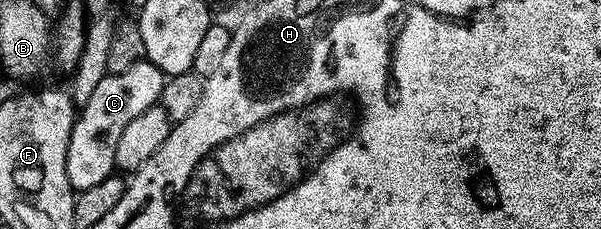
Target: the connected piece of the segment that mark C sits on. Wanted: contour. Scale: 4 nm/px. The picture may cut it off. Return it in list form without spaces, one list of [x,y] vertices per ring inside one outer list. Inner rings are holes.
[[[145,60],[132,64],[125,72],[107,74],[100,84],[96,84],[88,104],[80,107],[80,113],[74,119],[72,136],[68,144],[66,167],[70,187],[76,192],[93,188],[100,180],[111,177],[116,167],[116,143],[119,142],[124,128],[131,120],[136,120],[140,112],[159,105],[167,75],[156,64]]]

